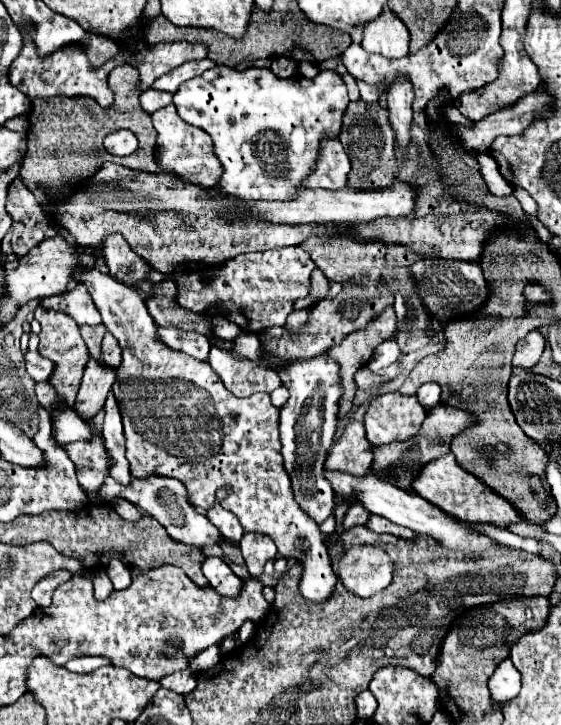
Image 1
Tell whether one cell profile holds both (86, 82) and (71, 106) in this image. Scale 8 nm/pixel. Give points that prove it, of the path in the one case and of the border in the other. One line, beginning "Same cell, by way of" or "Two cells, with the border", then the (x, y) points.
Two cells, with the border (45, 98), (51, 98), (56, 96), (89, 96), (94, 97), (99, 102), (99, 105), (102, 105), (104, 107)

